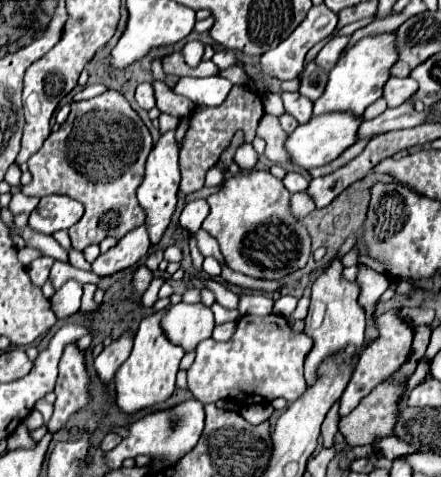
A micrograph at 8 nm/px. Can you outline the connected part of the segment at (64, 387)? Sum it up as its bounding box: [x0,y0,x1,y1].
[47,345,89,433]

